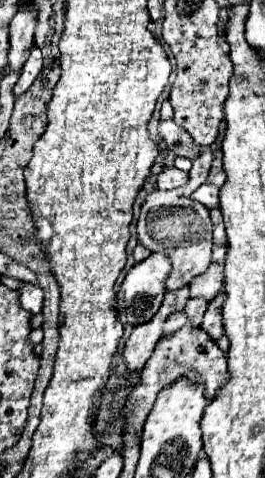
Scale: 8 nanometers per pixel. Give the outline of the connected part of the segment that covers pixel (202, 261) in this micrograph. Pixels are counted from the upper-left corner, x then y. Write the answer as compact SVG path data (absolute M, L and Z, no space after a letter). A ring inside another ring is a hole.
M200 147L200 155L192 161L192 169L188 171L190 179L186 185L170 189L170 191L152 191L146 201L140 207L140 217L136 223L136 233L138 233L138 243L142 247L146 247L152 253L164 253L170 261L170 273L166 279L166 287L168 289L180 289L184 285L190 283L192 277L204 273L212 261L212 221L210 221L210 211L196 201L190 201L190 195L194 189L198 189L198 185L202 185L202 181L206 181L208 171L210 171L210 163L212 163L212 151L210 147Z

